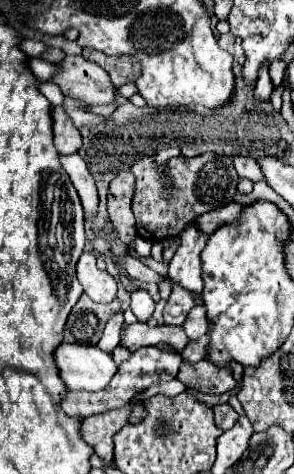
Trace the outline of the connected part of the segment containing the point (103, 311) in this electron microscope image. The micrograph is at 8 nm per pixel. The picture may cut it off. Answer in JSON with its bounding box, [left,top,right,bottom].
[64,294,120,344]

